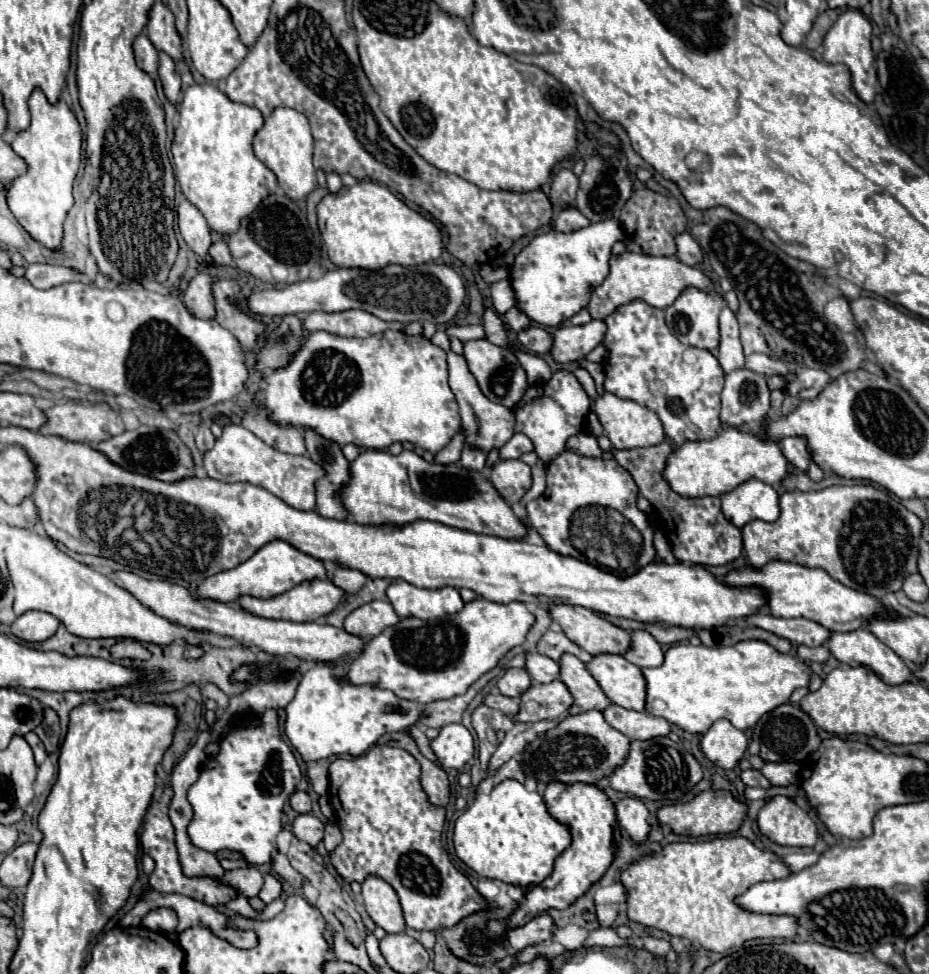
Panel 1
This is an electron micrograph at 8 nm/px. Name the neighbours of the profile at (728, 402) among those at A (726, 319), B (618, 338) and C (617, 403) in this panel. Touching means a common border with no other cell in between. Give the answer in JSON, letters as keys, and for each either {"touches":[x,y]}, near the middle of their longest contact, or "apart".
{"A":{"touches":[734,369]},"B":{"touches":[720,401]},"C":"apart"}

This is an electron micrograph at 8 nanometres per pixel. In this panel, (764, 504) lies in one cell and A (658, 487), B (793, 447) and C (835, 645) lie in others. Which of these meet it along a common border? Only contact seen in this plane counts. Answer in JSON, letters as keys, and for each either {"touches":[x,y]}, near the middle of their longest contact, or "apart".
{"A":{"touches":[726,517]},"B":"apart","C":"apart"}

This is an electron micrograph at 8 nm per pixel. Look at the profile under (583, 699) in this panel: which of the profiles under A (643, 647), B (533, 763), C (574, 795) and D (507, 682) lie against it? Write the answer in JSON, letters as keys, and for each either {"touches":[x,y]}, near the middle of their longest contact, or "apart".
{"A":"apart","B":{"touches":[584,711]},"C":"apart","D":"apart"}

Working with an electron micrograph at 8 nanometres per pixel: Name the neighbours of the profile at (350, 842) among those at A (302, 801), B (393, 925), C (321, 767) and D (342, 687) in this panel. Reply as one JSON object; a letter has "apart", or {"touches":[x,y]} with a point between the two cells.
{"A":"apart","B":{"touches":[395,893]},"C":{"touches":[328,779]},"D":{"touches":[365,752]}}

